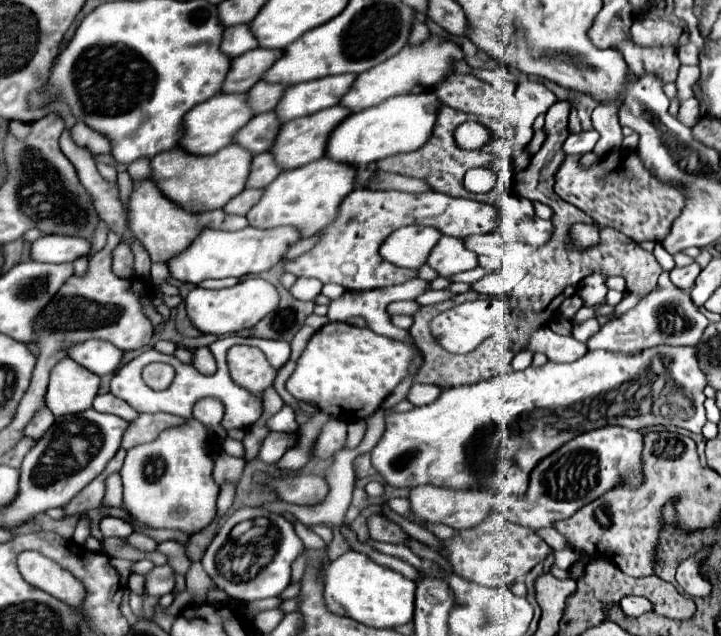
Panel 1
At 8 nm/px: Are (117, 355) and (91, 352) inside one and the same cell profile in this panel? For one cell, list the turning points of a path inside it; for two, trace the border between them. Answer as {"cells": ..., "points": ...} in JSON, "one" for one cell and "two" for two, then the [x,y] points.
{"cells":"one","points":[[104,357]]}

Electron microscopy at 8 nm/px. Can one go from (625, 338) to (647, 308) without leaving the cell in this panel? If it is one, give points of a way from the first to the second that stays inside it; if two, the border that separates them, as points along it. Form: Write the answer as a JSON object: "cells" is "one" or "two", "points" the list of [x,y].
{"cells":"one","points":[[631,336]]}

